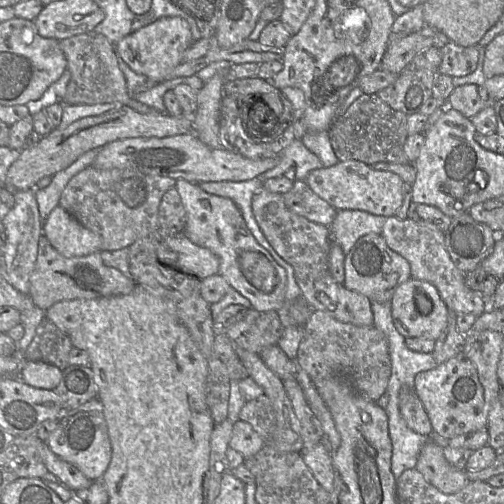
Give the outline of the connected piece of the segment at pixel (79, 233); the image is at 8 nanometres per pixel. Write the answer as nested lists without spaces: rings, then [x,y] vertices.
[[[60,205],[43,221],[43,235],[62,255],[85,256],[102,251],[101,240]]]

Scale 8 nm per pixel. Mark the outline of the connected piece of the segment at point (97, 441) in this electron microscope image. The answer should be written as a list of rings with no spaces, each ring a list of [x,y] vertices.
[[[94,398],[76,409],[64,411],[58,420],[57,428],[46,442],[47,446],[56,456],[76,467],[88,479],[101,480],[112,457],[102,402]]]

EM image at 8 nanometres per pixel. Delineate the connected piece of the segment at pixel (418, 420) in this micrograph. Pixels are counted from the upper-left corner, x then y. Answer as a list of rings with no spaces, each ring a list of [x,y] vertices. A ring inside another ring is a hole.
[[[403,387],[400,390],[399,411],[409,429],[423,436],[431,434],[432,427],[429,417],[413,388]]]

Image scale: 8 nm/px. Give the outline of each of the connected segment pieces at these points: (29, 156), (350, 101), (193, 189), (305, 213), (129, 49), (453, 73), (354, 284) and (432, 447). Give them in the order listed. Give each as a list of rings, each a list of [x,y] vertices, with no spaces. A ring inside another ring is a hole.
[[[124,105],[97,116],[79,119],[65,128],[54,128],[37,144],[25,147],[20,151],[19,158],[9,167],[4,185],[14,191],[34,189],[34,185],[40,179],[67,169],[88,151],[116,140],[140,137],[164,138],[192,132],[193,121],[189,116],[174,117],[161,112],[142,114]]]
[[[356,88],[344,101],[327,133],[339,161],[356,160],[367,165],[378,162],[405,165],[410,164],[404,151],[408,137],[407,117],[393,110],[376,94],[365,94]]]
[[[176,180],[175,189],[179,193],[186,211],[187,221],[184,235],[194,244],[209,249],[218,257],[218,273],[229,283],[230,287],[250,301],[251,309],[262,312],[279,311],[286,301],[286,270],[257,242],[248,229],[238,206],[231,199],[209,194],[198,184],[186,180]]]
[[[295,180],[292,189],[283,195],[285,205],[309,221],[329,227],[338,210],[315,194],[305,181]]]
[[[163,17],[125,36],[114,45],[119,60],[132,71],[146,76],[149,83],[158,83],[182,63],[182,56],[192,42],[190,27],[184,18]]]
[[[451,41],[441,51],[438,72],[450,77],[462,77],[475,71],[478,63],[477,46],[462,47]]]
[[[379,234],[359,238],[345,256],[343,286],[366,296],[371,302],[390,303],[396,289],[411,278],[411,268],[406,259],[391,250]]]
[[[429,441],[420,451],[416,469],[424,479],[444,494],[455,494],[470,483],[466,471],[451,465],[442,447]]]

